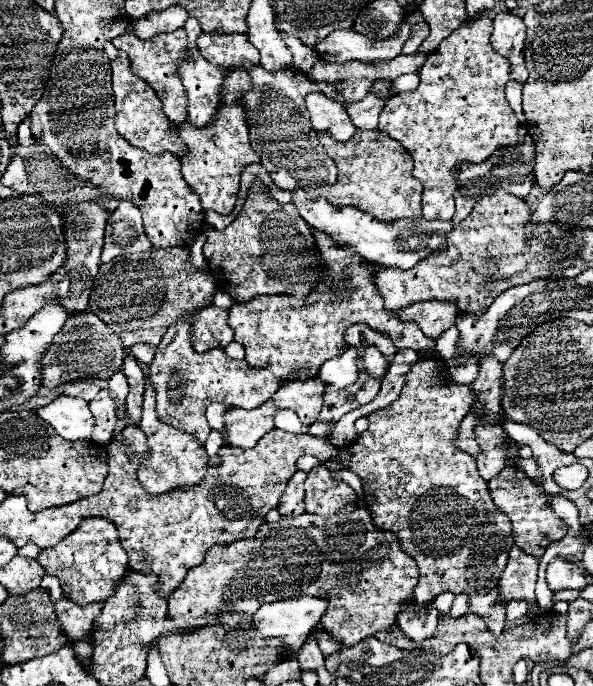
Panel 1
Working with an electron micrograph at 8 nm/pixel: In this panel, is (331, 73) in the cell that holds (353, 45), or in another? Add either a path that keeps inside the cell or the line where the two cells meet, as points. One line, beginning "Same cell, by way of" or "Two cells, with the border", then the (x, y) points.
Two cells, with the border (319, 60), (324, 61), (324, 63), (340, 65), (352, 63), (352, 61), (370, 64), (390, 62), (399, 54), (402, 54)

